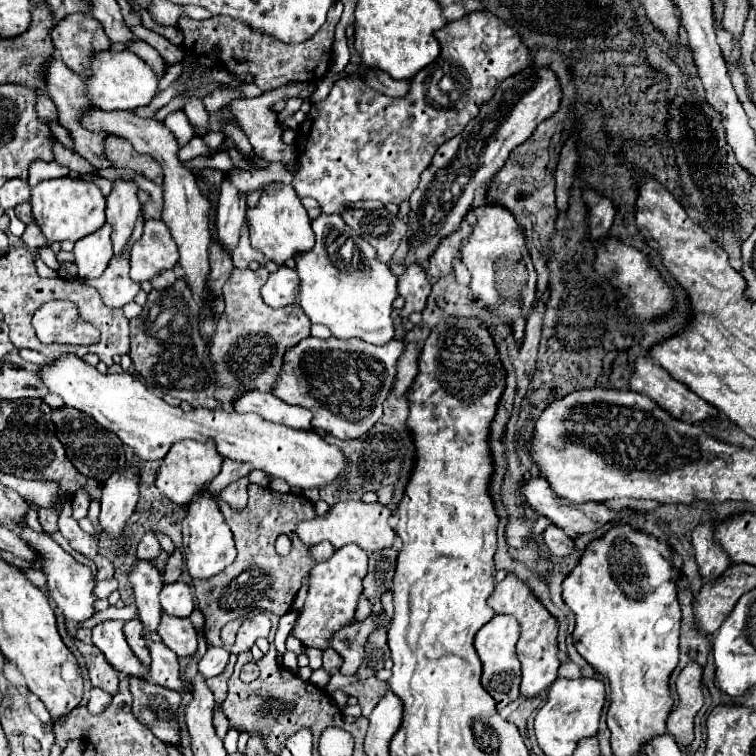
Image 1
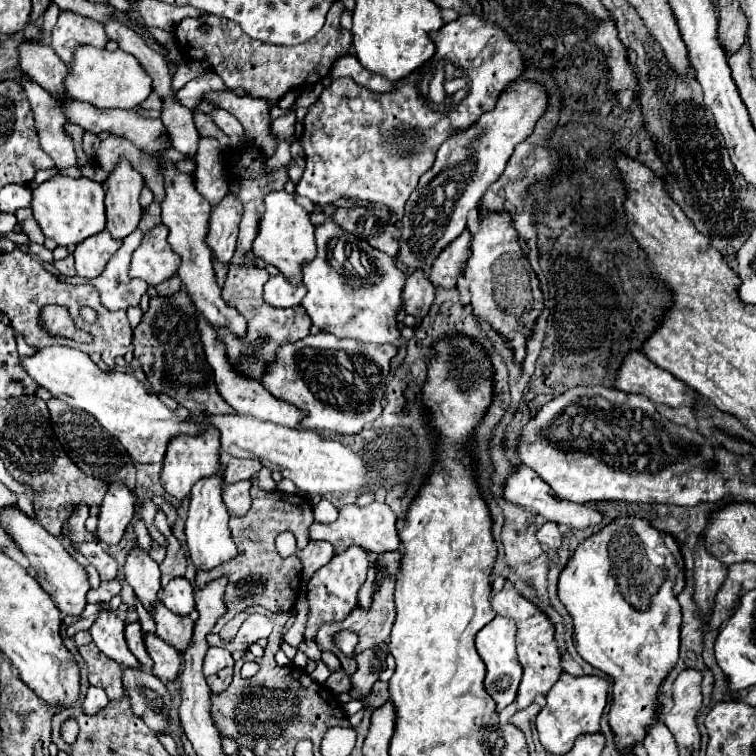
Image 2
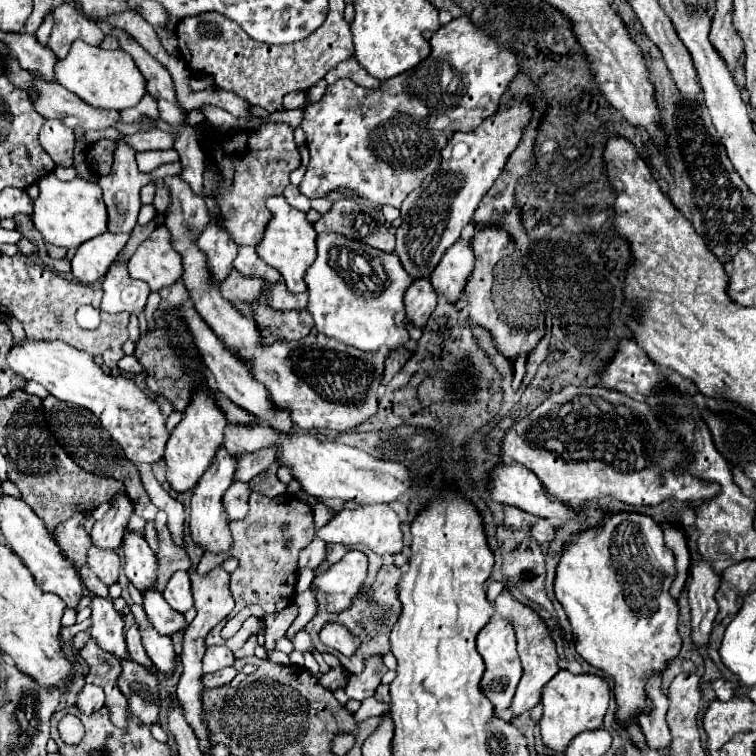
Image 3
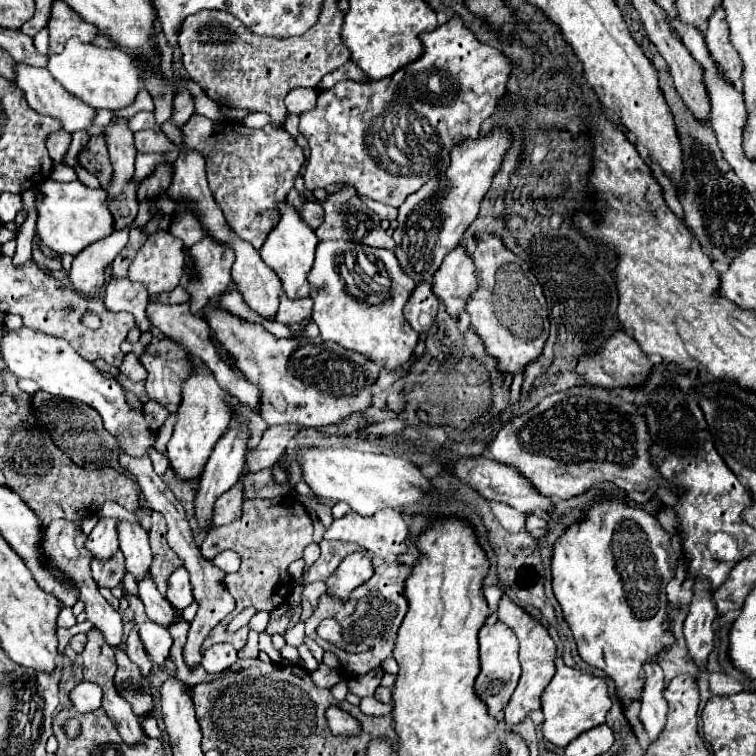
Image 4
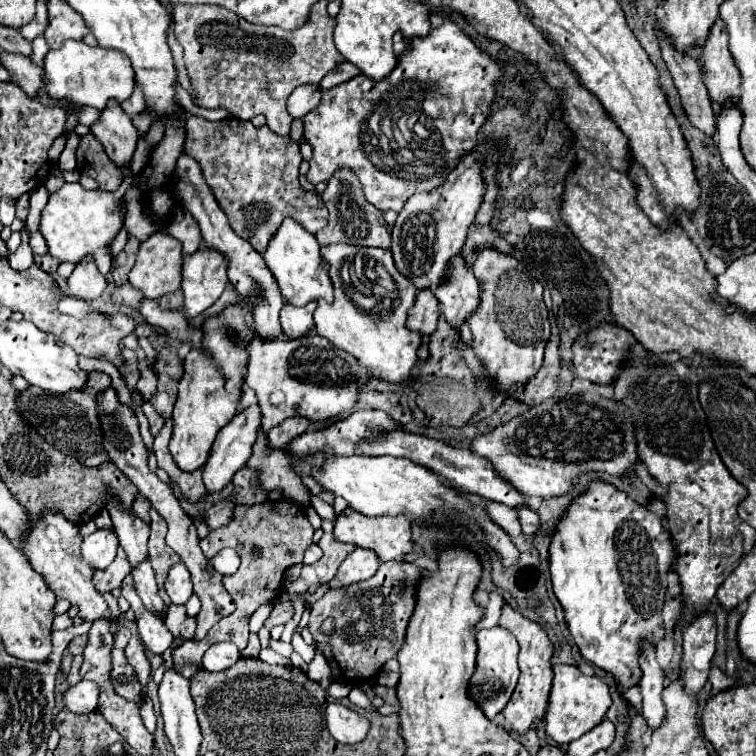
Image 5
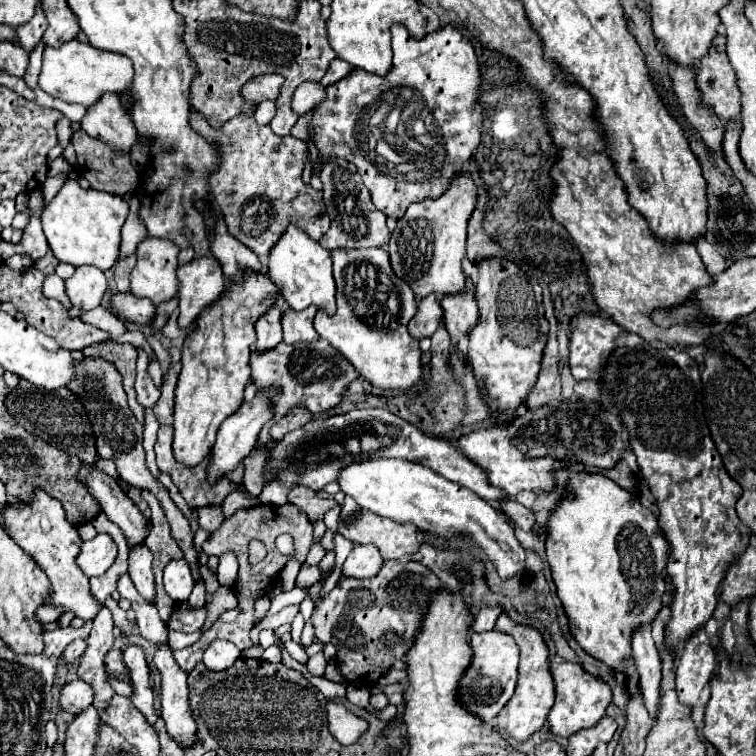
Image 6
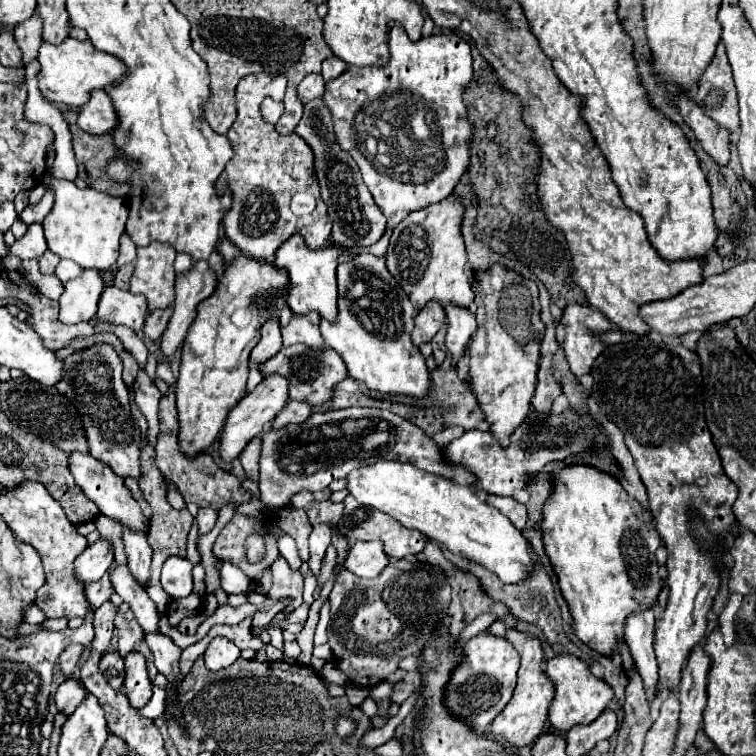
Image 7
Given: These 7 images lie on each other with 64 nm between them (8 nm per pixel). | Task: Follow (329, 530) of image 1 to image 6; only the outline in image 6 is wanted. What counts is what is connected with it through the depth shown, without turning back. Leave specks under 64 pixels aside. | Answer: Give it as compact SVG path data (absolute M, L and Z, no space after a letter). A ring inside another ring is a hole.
M346 498L346 502L342 504L342 512L340 512L340 520L338 520L338 534L344 536L346 540L350 540L352 544L374 544L380 550L384 560L402 558L406 554L416 552L420 546L420 542L416 540L416 526L398 524L390 518L382 518L368 510L362 510L352 498Z

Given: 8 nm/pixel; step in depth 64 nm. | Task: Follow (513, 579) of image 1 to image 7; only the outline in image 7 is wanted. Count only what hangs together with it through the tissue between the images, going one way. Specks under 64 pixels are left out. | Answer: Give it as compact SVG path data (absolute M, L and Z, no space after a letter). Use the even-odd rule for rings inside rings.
M496 620L492 624L490 632L492 634L504 634L510 642L514 642L516 650L520 652L522 662L520 662L520 670L518 670L518 684L516 684L516 690L514 690L514 698L506 704L506 710L502 710L502 714L498 714L498 718L494 718L488 734L504 738L514 748L522 748L522 746L532 744L540 736L544 722L548 718L550 702L554 698L554 684L550 684L550 678L544 672L546 658L544 658L544 650L542 650L538 636L528 634L528 632L518 632L514 628L506 626L504 620Z

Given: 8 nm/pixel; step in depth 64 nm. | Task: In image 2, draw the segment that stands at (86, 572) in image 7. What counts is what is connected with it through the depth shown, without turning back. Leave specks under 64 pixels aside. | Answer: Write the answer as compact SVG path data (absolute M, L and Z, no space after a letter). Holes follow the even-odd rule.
M118 480L108 484L106 496L100 504L100 516L98 516L96 536L100 542L106 542L106 544L120 542L126 526L134 516L134 504L136 504L136 498L126 484Z

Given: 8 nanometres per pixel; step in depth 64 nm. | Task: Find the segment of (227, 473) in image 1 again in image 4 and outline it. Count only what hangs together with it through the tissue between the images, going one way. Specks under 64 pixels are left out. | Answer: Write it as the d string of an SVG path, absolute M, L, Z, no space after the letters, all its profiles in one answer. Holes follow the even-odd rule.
M282 424L282 426L270 426L256 450L250 450L246 454L246 470L244 472L258 472L264 468L274 466L274 462L284 454L288 442L296 436L298 426L296 424Z

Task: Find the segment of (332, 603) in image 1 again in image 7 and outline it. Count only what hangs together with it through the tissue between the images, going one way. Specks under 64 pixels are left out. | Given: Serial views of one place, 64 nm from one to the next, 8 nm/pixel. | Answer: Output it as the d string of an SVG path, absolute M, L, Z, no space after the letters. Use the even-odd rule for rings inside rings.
M356 542L344 562L344 568L362 578L376 578L388 564L382 542Z

